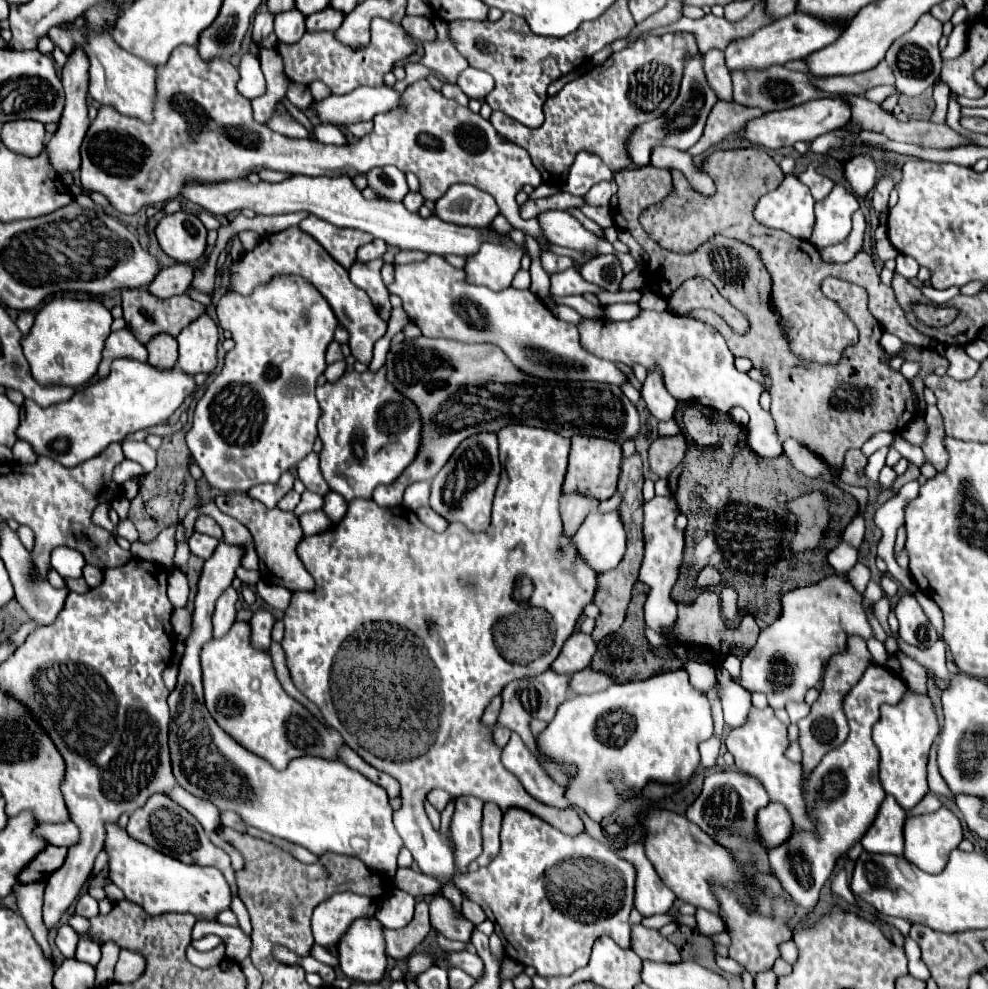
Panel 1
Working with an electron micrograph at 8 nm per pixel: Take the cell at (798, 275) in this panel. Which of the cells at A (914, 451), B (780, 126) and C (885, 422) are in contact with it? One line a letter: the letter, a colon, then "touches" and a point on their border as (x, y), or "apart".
A: apart
B: touches (762, 147)
C: touches (820, 289)

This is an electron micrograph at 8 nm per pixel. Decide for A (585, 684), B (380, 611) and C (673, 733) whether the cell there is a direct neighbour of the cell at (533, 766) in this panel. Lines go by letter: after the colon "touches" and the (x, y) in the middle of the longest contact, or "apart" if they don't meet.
A: apart
B: touches (524, 787)
C: touches (567, 797)

